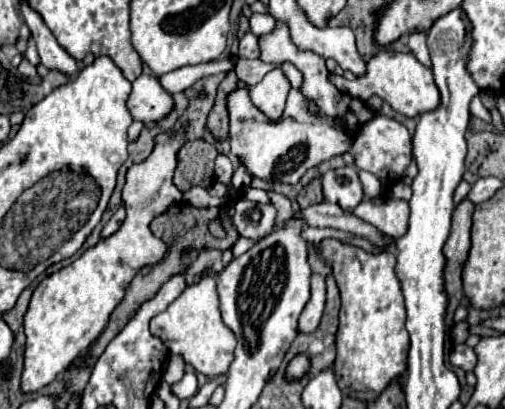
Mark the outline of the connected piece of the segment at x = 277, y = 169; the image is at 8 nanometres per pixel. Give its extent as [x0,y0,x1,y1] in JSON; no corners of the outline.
[229,87,349,185]

